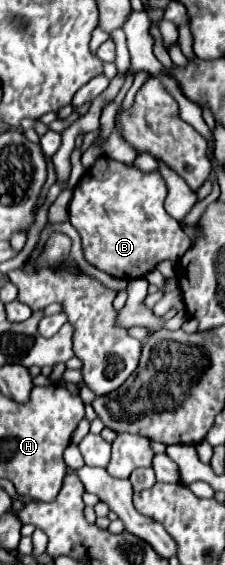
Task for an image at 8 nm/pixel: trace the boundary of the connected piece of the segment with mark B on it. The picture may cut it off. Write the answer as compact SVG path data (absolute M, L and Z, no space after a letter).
M98 157L96 163L82 175L76 185L74 199L70 205L70 223L76 227L82 239L82 251L88 263L120 279L138 279L150 273L160 261L178 261L190 249L190 237L184 233L180 223L172 219L164 209L166 183L158 171L144 173L132 163L120 163L110 157Z

